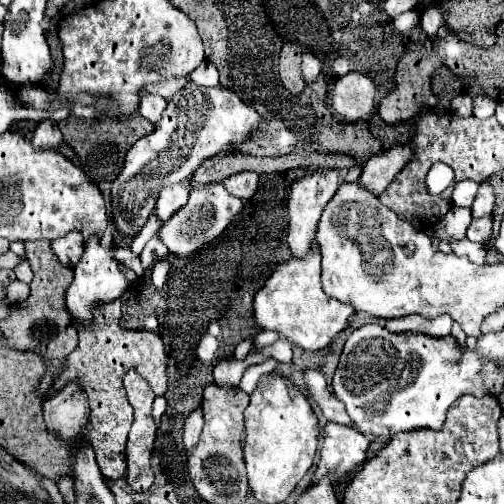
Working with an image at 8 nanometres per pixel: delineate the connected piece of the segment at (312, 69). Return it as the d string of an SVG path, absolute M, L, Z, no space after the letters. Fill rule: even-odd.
M305 52L303 54L303 76L305 76L305 82L313 82L319 76L321 66L323 66L323 62L321 62L321 58L317 54Z

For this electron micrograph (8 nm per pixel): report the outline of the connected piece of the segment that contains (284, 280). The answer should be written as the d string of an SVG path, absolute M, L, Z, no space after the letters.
M313 248L305 256L291 256L289 260L277 264L265 286L255 294L255 318L263 330L277 330L291 344L303 350L325 348L341 330L349 326L349 318L355 308L343 304L323 292L321 286L321 254Z

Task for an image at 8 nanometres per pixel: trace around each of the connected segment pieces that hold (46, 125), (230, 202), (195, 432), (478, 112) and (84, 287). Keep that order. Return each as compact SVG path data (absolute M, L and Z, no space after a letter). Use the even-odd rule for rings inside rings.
M41 120L33 132L33 146L47 150L47 148L55 148L57 144L61 144L61 132L57 122Z
M213 184L205 188L193 188L191 198L187 206L183 206L175 216L171 216L169 224L161 226L161 232L157 234L169 248L169 254L173 258L187 258L187 252L193 252L197 246L203 246L211 240L215 240L227 226L229 222L235 220L235 216L243 210L243 200L237 196L231 196L223 184Z
M199 406L195 412L189 414L189 418L185 420L185 426L183 426L183 444L187 448L187 452L197 444L199 440L199 434L203 430L203 408Z
M475 96L473 98L473 114L477 118L491 118L495 114L497 102L491 100L489 96Z
M91 236L85 242L85 252L81 256L81 260L77 262L77 266L73 268L74 278L67 288L67 310L73 318L83 320L85 324L91 322L91 308L93 304L103 304L103 300L117 300L129 286L129 280L125 278L125 274L119 270L119 262L113 258L111 248L101 246L99 236Z

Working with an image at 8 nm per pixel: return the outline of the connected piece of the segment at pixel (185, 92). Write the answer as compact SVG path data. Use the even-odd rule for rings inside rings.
M195 82L181 88L171 96L155 132L137 140L127 152L123 172L111 188L113 226L125 236L135 236L155 210L159 192L165 186L185 182L205 158L243 144L259 124L261 116L231 90L221 86L205 88Z

